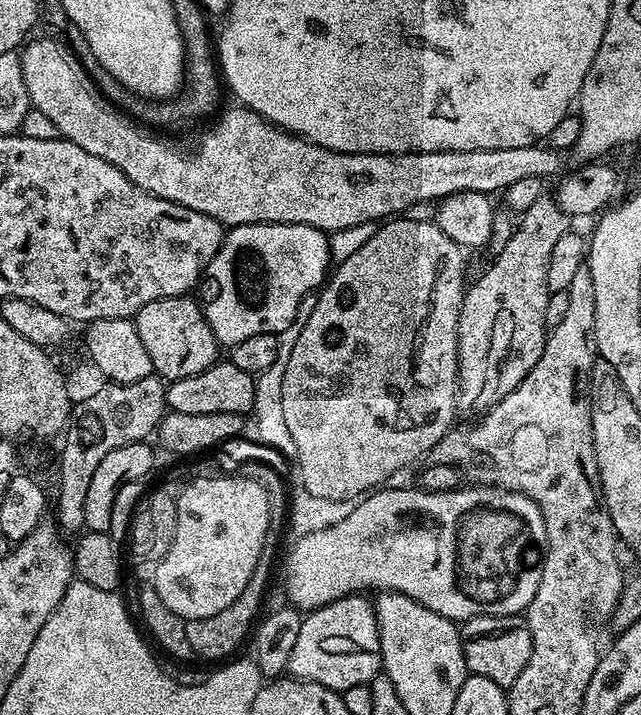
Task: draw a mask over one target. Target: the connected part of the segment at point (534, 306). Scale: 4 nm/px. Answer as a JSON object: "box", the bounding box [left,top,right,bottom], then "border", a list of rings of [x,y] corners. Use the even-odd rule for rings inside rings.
{"box":[456,194,570,418],"border":[[[544,194],[534,202],[515,221],[513,236],[505,244],[501,252],[495,253],[494,261],[476,281],[467,285],[464,301],[458,314],[458,330],[456,331],[456,357],[458,358],[458,374],[456,375],[456,406],[468,418],[479,418],[506,394],[510,394],[534,370],[534,362],[542,358],[542,350],[546,339],[546,306],[549,297],[546,270],[550,270],[550,253],[562,234],[570,231],[570,218],[558,207],[551,195]]]}

